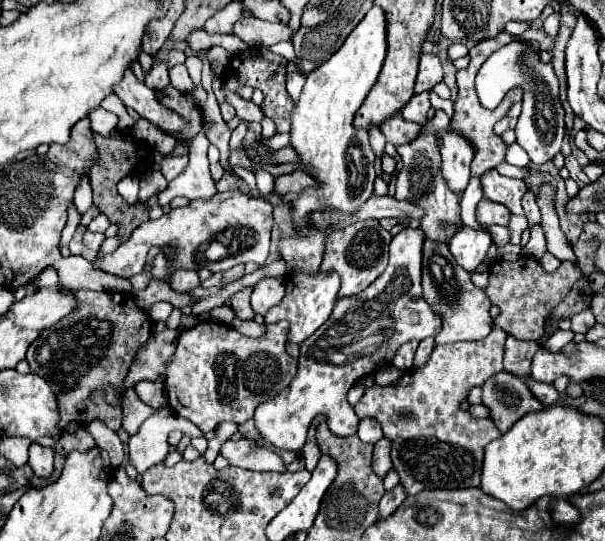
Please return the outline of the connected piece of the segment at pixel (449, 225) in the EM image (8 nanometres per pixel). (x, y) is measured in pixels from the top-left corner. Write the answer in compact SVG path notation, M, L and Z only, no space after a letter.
M423 128L421 136L405 146L397 148L399 158L403 160L403 172L397 176L397 200L409 200L425 210L421 218L421 230L429 240L449 242L457 232L457 224L461 224L461 194L449 192L445 178L441 178L441 154L437 148L437 134L431 134Z

